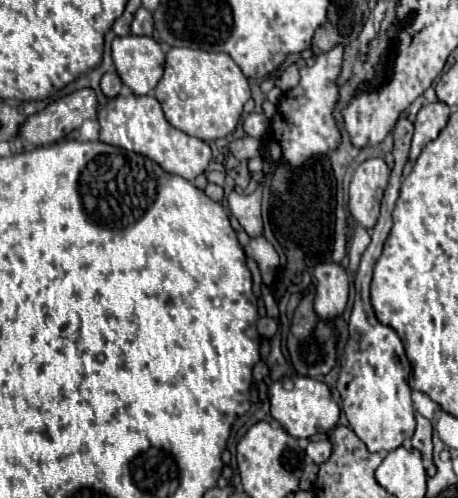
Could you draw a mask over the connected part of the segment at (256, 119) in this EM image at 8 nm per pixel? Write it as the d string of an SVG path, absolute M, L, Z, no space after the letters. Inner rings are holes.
M251 113L247 115L247 119L243 121L243 129L249 137L255 137L255 139L263 139L263 135L267 133L269 129L269 121L263 113Z

